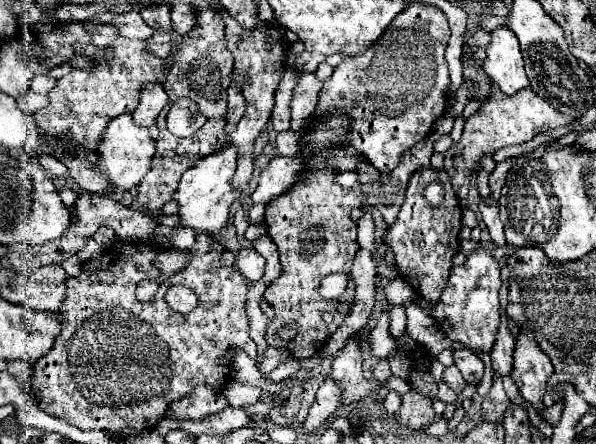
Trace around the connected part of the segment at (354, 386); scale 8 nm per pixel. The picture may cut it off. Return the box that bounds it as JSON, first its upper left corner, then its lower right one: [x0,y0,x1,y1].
[330,335,380,405]

